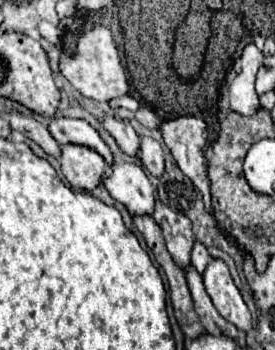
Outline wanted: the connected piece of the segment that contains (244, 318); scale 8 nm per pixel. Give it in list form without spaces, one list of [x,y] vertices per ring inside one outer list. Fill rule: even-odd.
[[[212,258],[202,278],[204,278],[206,292],[212,298],[212,304],[218,310],[218,314],[228,322],[232,322],[236,328],[248,332],[252,328],[252,316],[242,300],[240,290],[236,288],[230,276],[226,262],[220,258]]]

